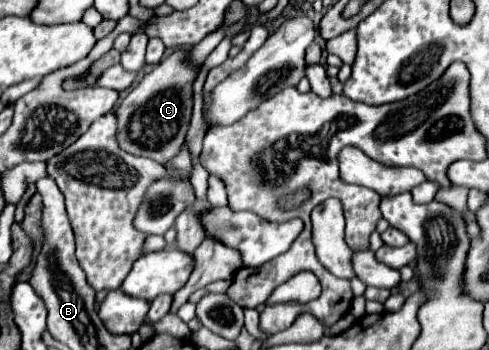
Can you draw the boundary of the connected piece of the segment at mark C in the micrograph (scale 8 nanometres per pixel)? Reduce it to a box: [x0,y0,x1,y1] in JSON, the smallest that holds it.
[115,49,199,163]

